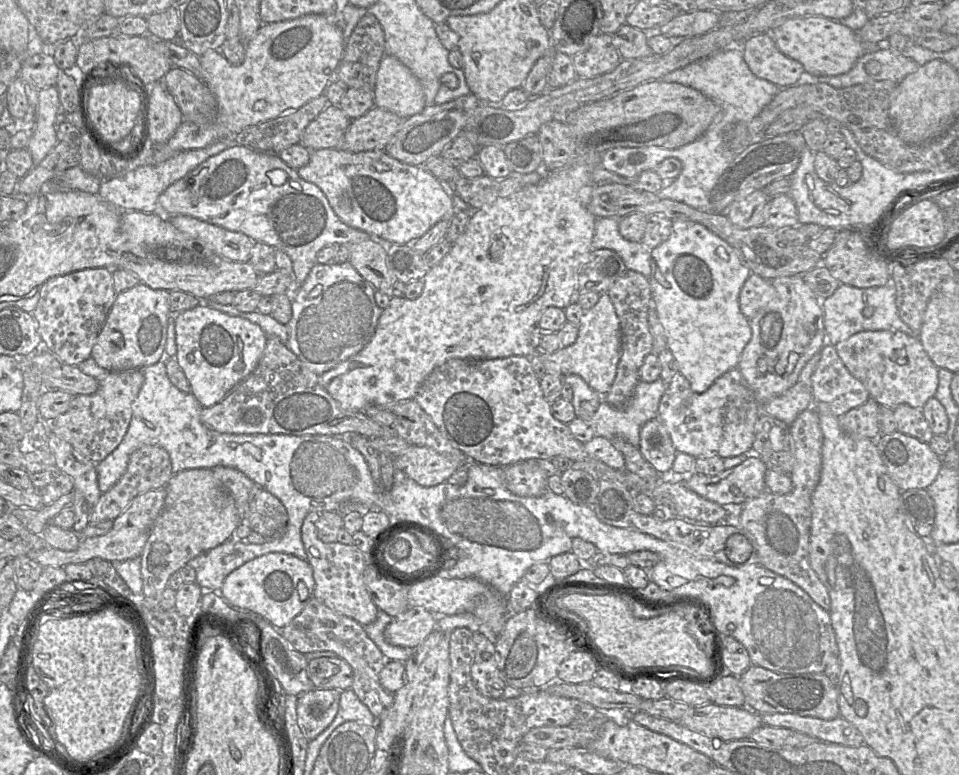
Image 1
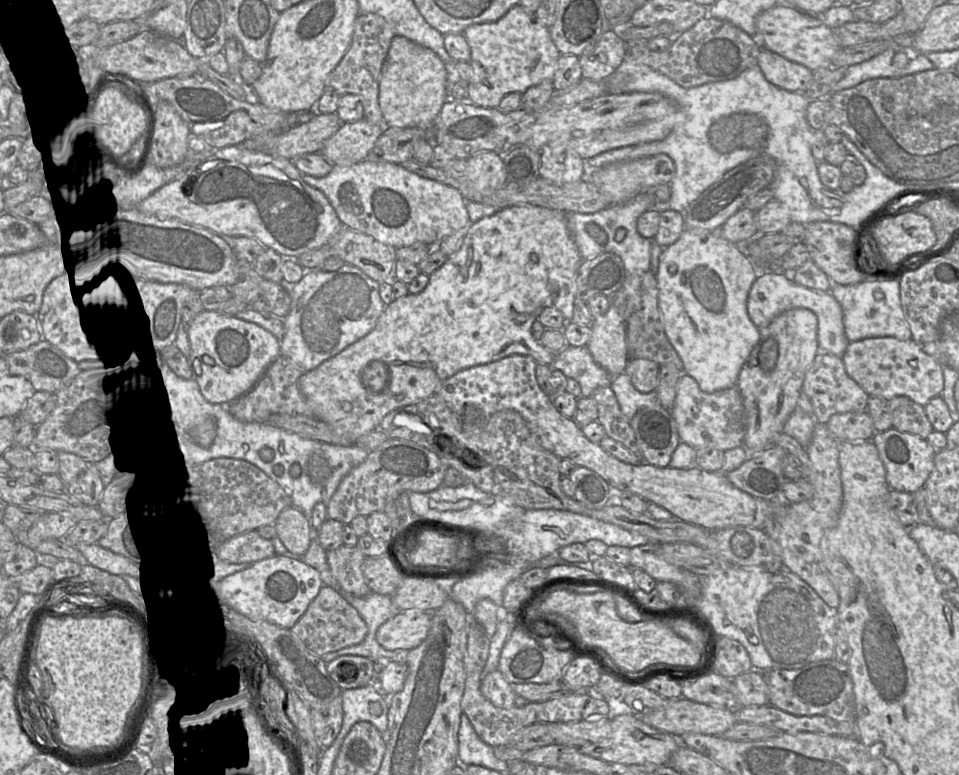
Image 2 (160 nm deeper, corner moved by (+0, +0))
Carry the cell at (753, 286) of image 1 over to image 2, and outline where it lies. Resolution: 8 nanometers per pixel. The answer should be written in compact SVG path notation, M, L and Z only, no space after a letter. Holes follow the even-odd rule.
M762 270L751 286L747 299L747 312L757 328L766 327L781 313L804 308L813 311L818 318L818 344L820 352L826 352L842 357L849 341L845 336L843 312L838 301L830 292L815 291L794 282L791 273L781 270Z

